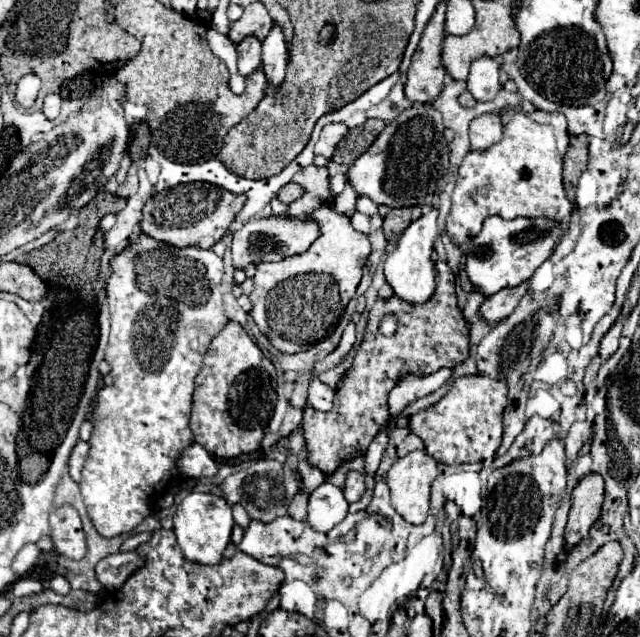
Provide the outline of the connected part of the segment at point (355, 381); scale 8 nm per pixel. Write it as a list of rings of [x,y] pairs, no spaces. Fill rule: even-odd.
[[[437,261],[435,271],[437,289],[427,303],[411,305],[397,297],[391,297],[389,301],[375,301],[353,367],[338,383],[333,409],[327,413],[315,411],[313,407],[303,409],[301,429],[305,435],[307,461],[313,467],[319,467],[325,475],[333,473],[345,459],[363,455],[367,451],[389,417],[387,395],[397,379],[407,373],[429,375],[441,367],[453,369],[469,357],[469,323],[465,321],[463,311],[457,307],[455,273],[445,261]],[[387,313],[393,313],[399,319],[399,329],[393,337],[383,337],[377,329],[381,317]]]

